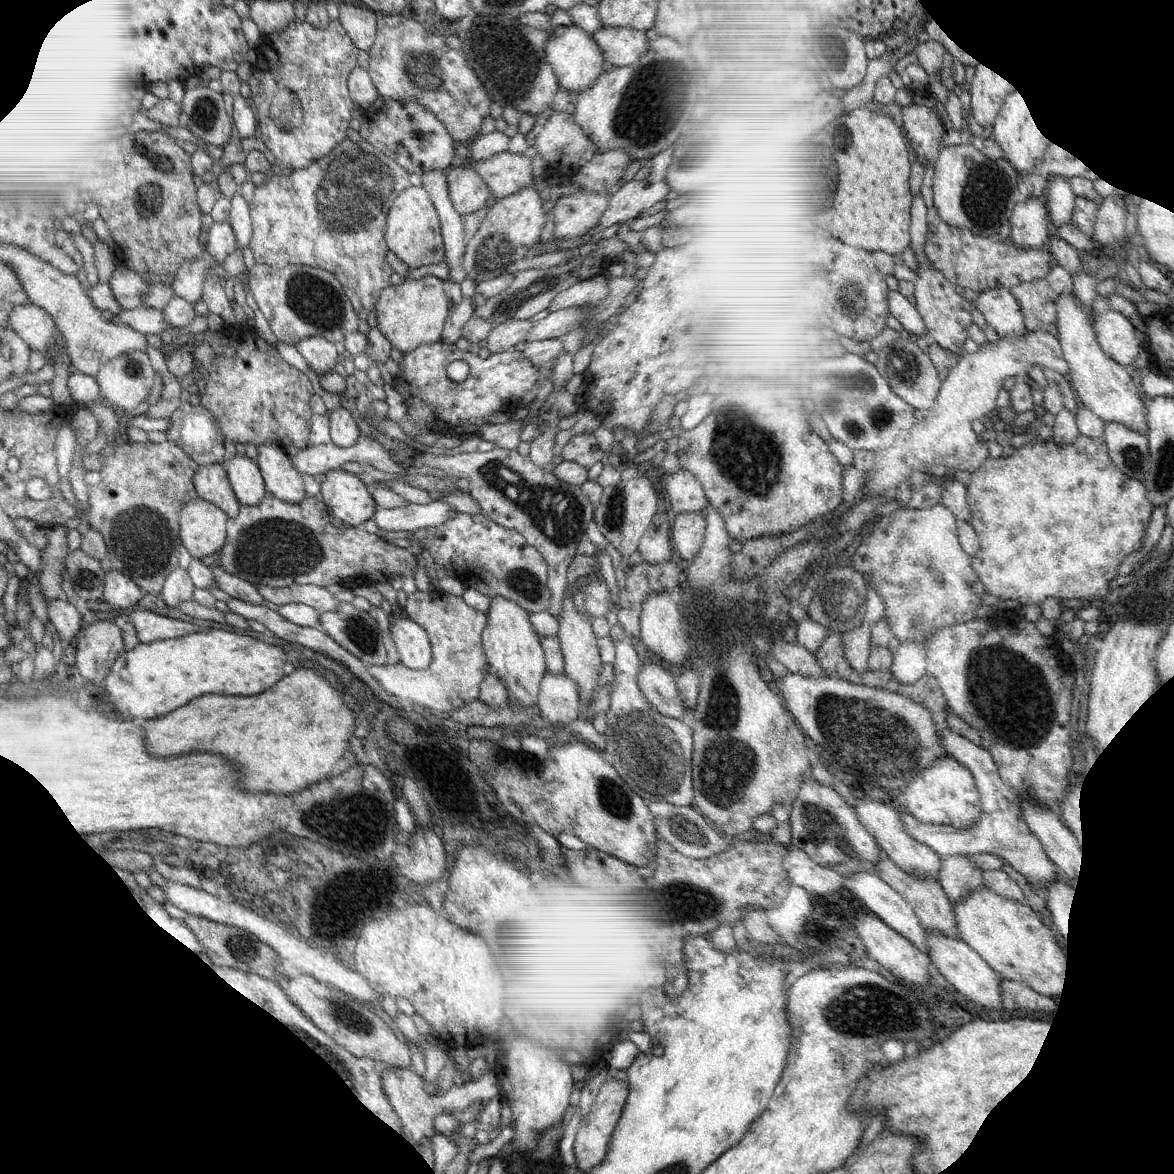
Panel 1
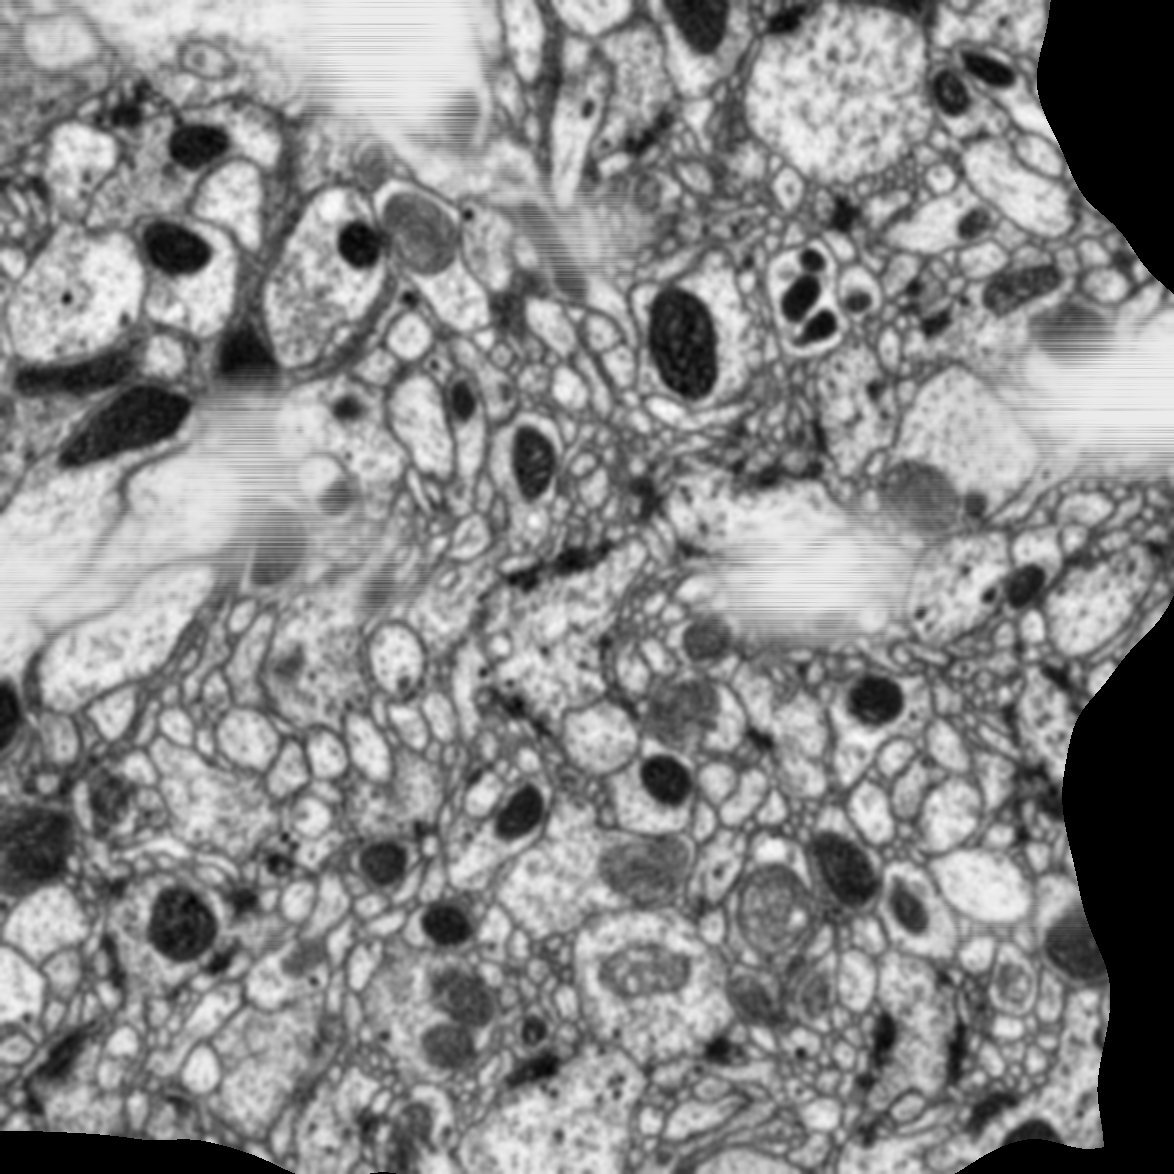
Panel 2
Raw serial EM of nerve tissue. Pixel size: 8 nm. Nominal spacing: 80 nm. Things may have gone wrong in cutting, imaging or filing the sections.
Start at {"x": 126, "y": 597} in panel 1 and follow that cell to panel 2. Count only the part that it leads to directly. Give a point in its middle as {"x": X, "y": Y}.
{"x": 136, "y": 765}

